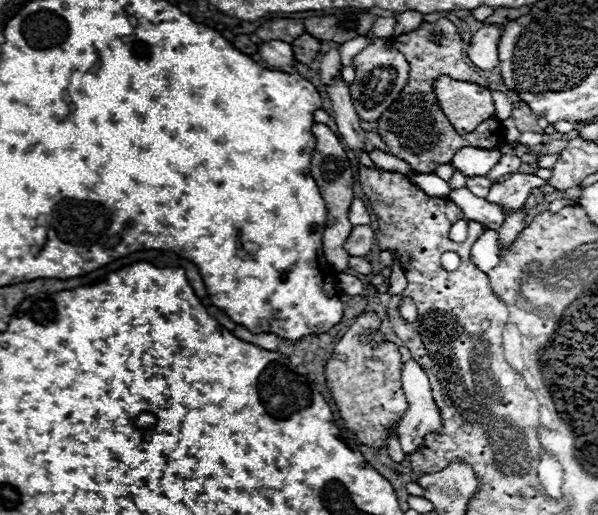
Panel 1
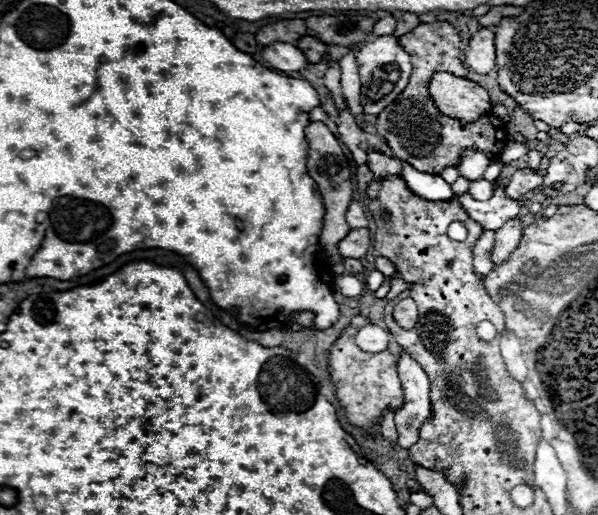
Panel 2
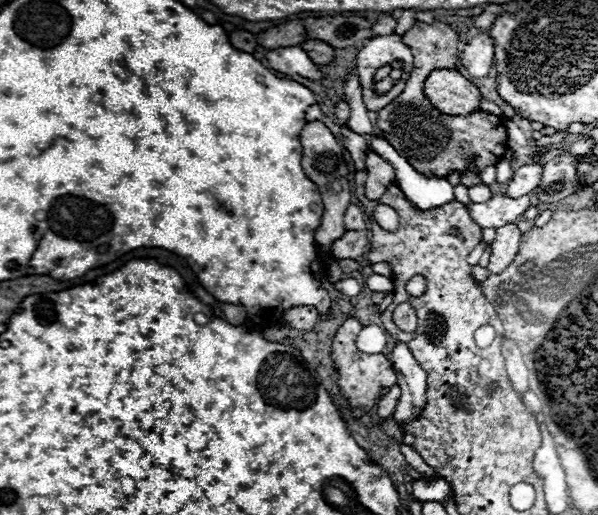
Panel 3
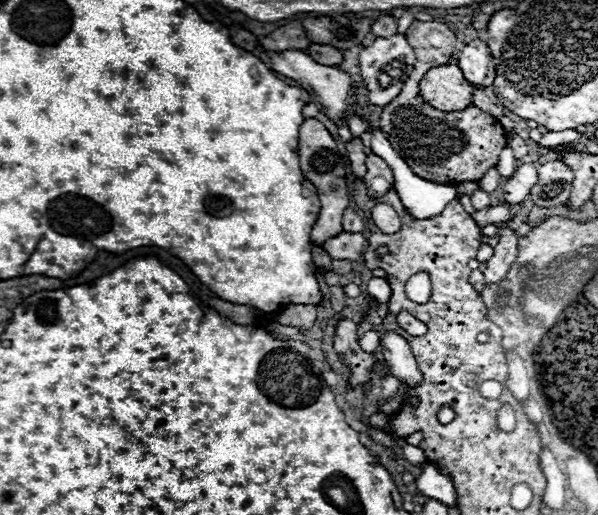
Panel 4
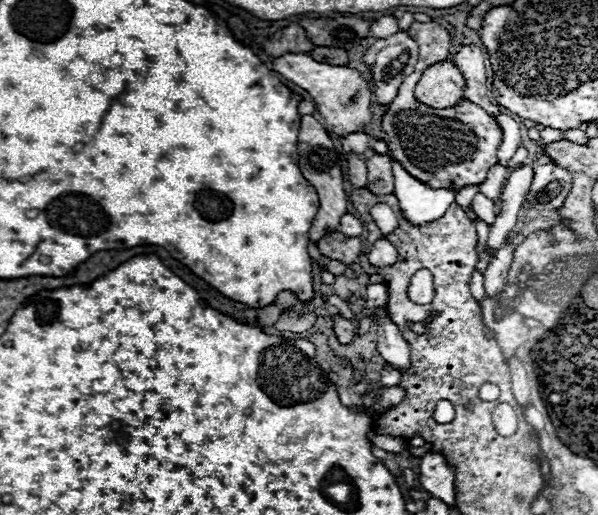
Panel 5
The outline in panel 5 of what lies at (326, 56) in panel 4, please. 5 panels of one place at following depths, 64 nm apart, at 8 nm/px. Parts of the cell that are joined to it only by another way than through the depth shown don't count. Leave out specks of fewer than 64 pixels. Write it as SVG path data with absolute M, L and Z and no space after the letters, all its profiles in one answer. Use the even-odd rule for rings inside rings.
M316 46L310 56L316 62L322 64L330 64L330 66L344 66L348 62L348 54L346 50L338 50L338 48L328 48L328 46Z

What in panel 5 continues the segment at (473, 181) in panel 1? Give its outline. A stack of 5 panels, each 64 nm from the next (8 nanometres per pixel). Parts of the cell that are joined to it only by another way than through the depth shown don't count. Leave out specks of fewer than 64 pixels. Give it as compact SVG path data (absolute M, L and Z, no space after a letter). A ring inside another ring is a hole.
M478 192L478 194L474 196L474 200L472 200L472 210L476 212L476 216L478 216L480 220L484 220L484 222L488 222L488 224L492 224L494 218L496 218L494 200L486 198L486 196L480 194L480 192Z

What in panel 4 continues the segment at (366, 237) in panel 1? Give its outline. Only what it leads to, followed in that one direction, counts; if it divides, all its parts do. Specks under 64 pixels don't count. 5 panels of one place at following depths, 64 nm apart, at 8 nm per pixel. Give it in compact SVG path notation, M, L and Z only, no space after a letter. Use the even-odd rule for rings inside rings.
M342 232L330 240L324 242L324 250L330 254L330 258L334 260L358 260L364 254L366 248L366 238L362 232Z

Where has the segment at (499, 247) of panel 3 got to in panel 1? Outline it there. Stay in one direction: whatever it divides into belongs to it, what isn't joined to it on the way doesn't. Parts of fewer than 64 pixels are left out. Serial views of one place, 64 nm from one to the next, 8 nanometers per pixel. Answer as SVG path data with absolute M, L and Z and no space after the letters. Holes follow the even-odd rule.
M524 208L512 210L512 212L506 216L506 220L502 222L502 226L498 228L498 232L500 232L500 244L502 244L504 248L508 248L508 246L514 242L514 238L526 228L524 218L526 218L526 210L524 210Z

